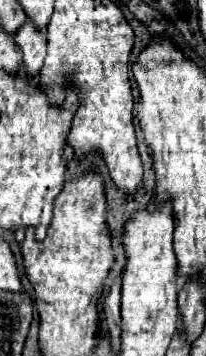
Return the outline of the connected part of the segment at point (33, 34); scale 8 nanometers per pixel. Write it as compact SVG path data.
M29 18L25 20L25 24L19 28L17 32L17 44L23 50L23 64L25 64L25 74L29 76L37 76L41 66L43 66L43 58L45 58L45 48L47 48L47 40L45 40L45 32L41 32L41 28L37 28Z

